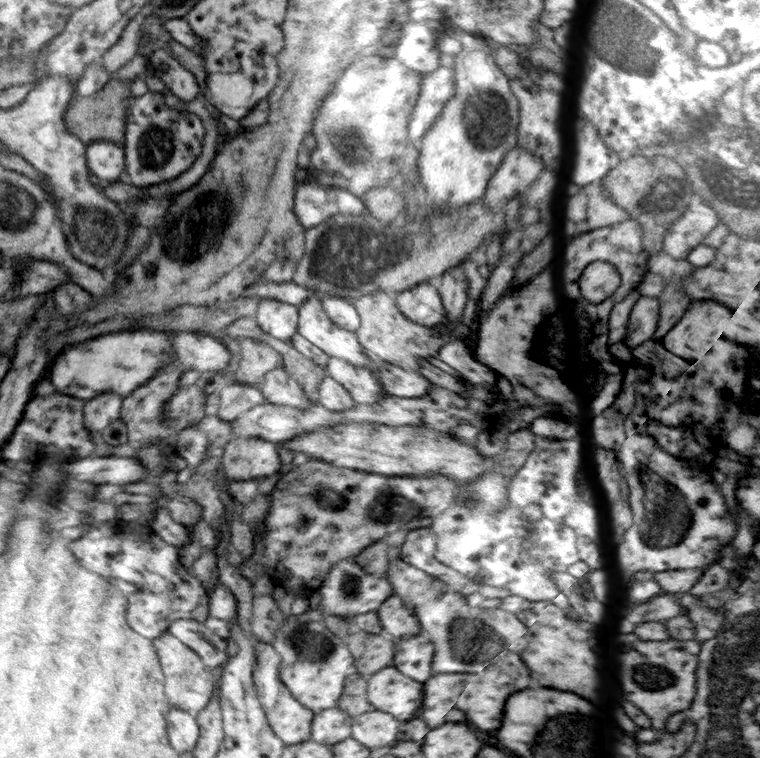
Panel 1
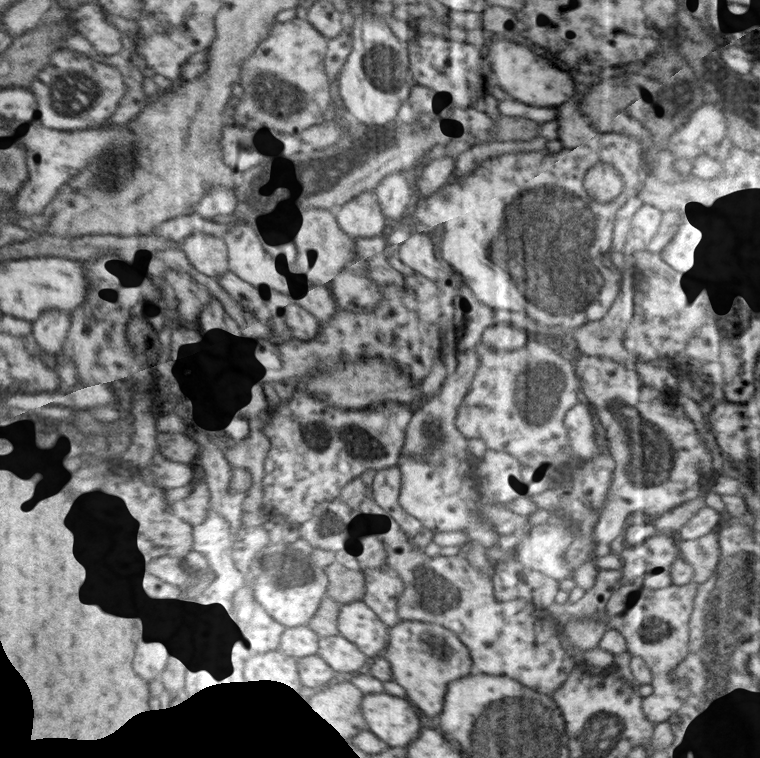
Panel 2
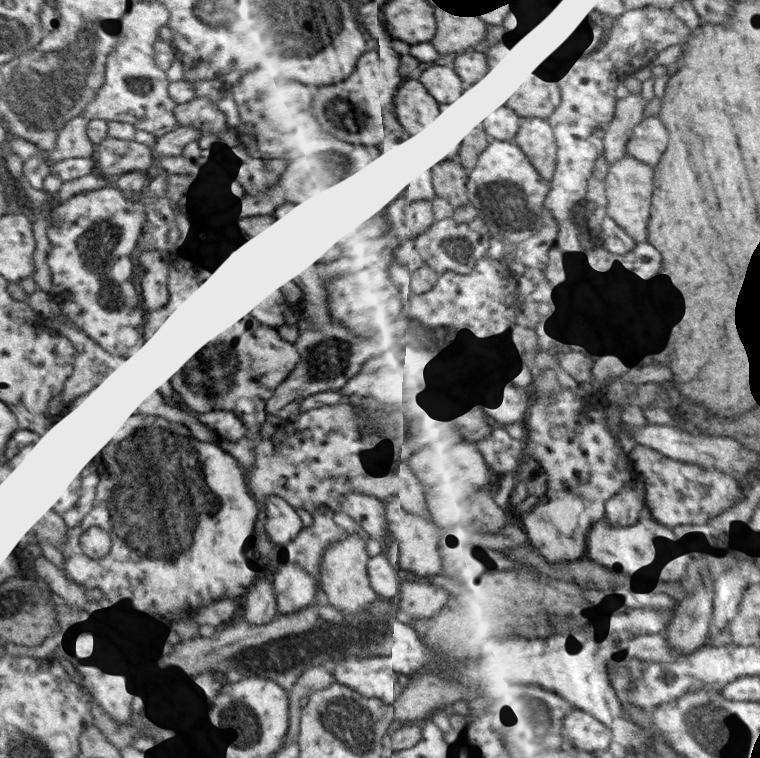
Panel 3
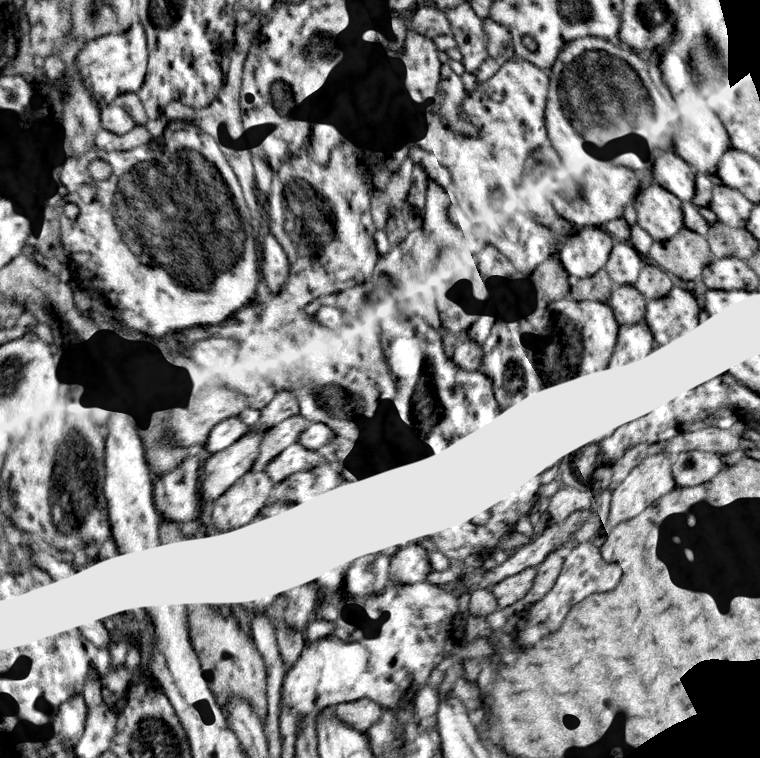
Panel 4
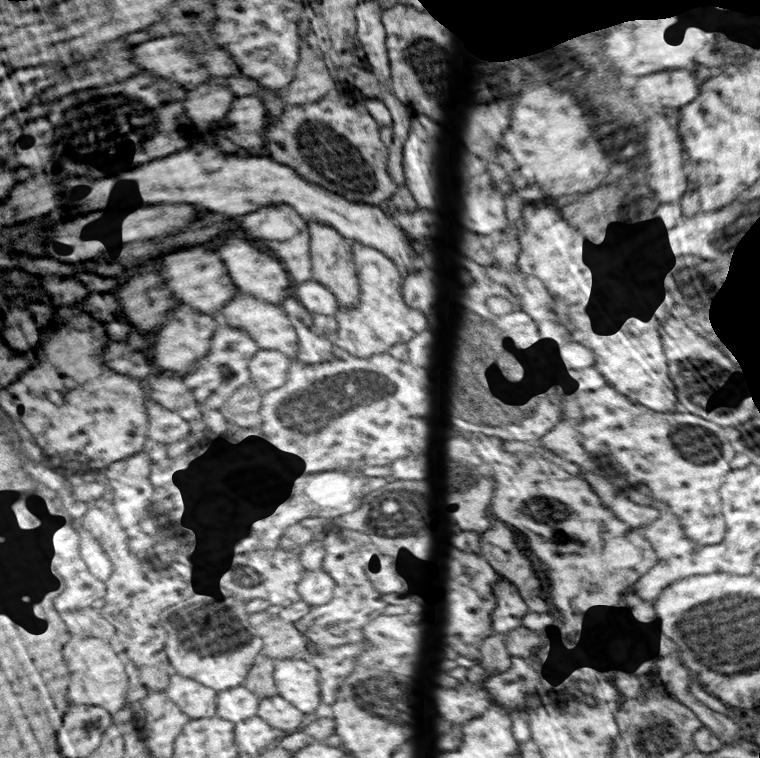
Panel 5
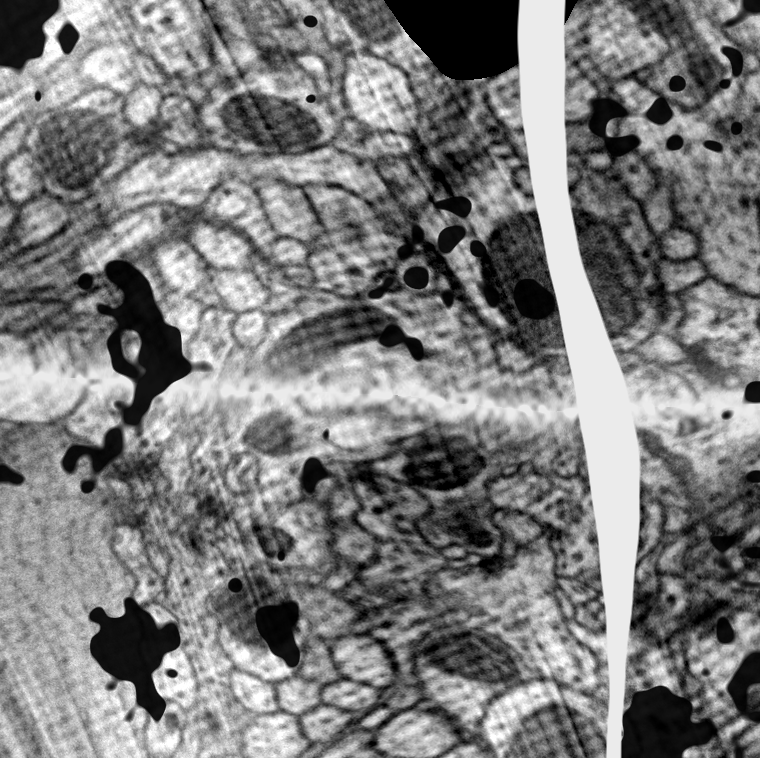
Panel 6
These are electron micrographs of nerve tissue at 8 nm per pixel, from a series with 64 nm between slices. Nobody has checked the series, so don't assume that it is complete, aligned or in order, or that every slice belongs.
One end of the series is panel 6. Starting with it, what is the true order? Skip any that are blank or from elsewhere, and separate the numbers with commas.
6, 5, 4, 3, 2, 1

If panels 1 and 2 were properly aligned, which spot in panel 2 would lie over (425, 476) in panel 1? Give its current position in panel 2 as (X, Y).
(383, 413)

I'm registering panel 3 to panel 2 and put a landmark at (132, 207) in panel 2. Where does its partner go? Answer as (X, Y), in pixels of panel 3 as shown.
(504, 591)

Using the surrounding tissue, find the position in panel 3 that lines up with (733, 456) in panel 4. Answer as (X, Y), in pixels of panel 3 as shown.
(656, 99)

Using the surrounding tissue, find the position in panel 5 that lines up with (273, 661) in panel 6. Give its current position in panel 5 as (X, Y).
(221, 670)

